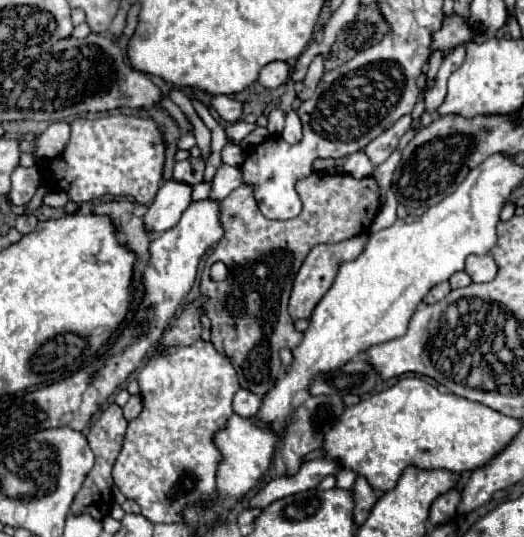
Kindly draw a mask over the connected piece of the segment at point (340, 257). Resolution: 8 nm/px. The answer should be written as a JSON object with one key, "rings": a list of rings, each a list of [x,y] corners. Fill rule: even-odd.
{"rings":[[[361,233],[361,235],[355,235],[355,237],[341,241],[341,243],[335,243],[335,245],[317,245],[315,249],[311,249],[311,253],[303,261],[303,265],[301,265],[301,269],[293,281],[293,291],[289,297],[289,315],[293,319],[309,319],[315,305],[331,289],[341,263],[353,261],[355,257],[359,257],[361,251],[365,249],[365,245],[367,245],[367,235]]]}

